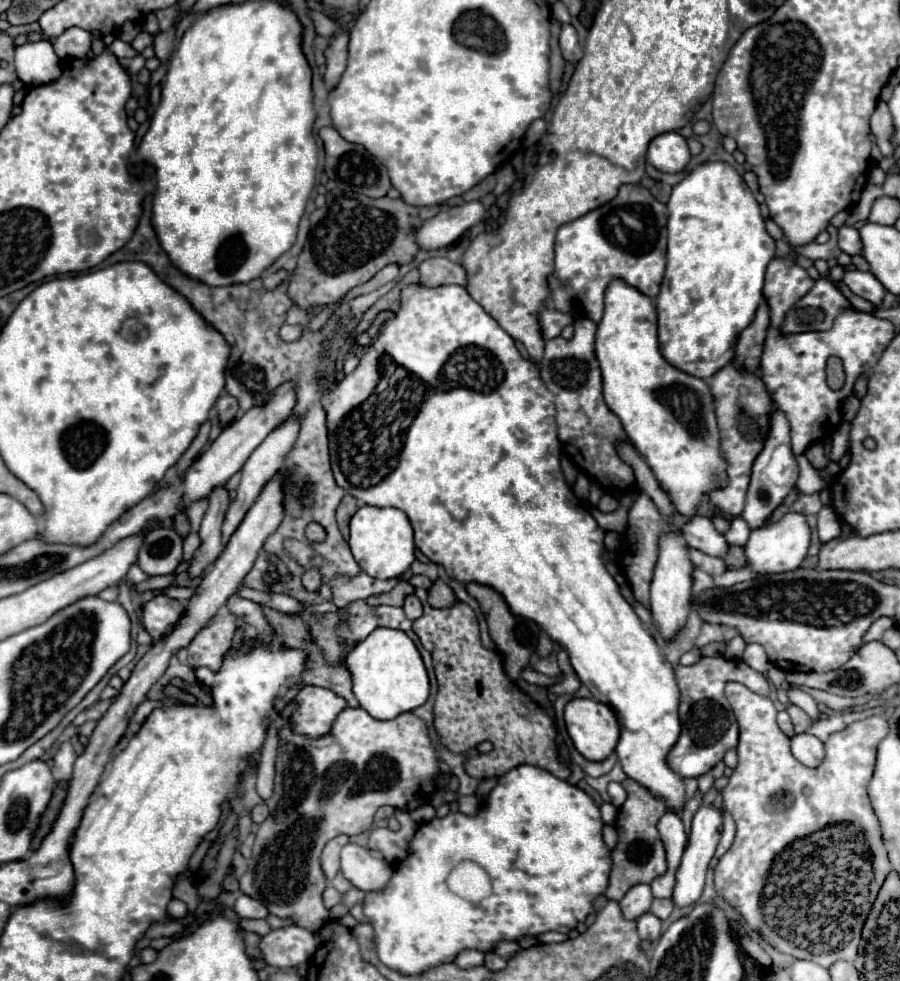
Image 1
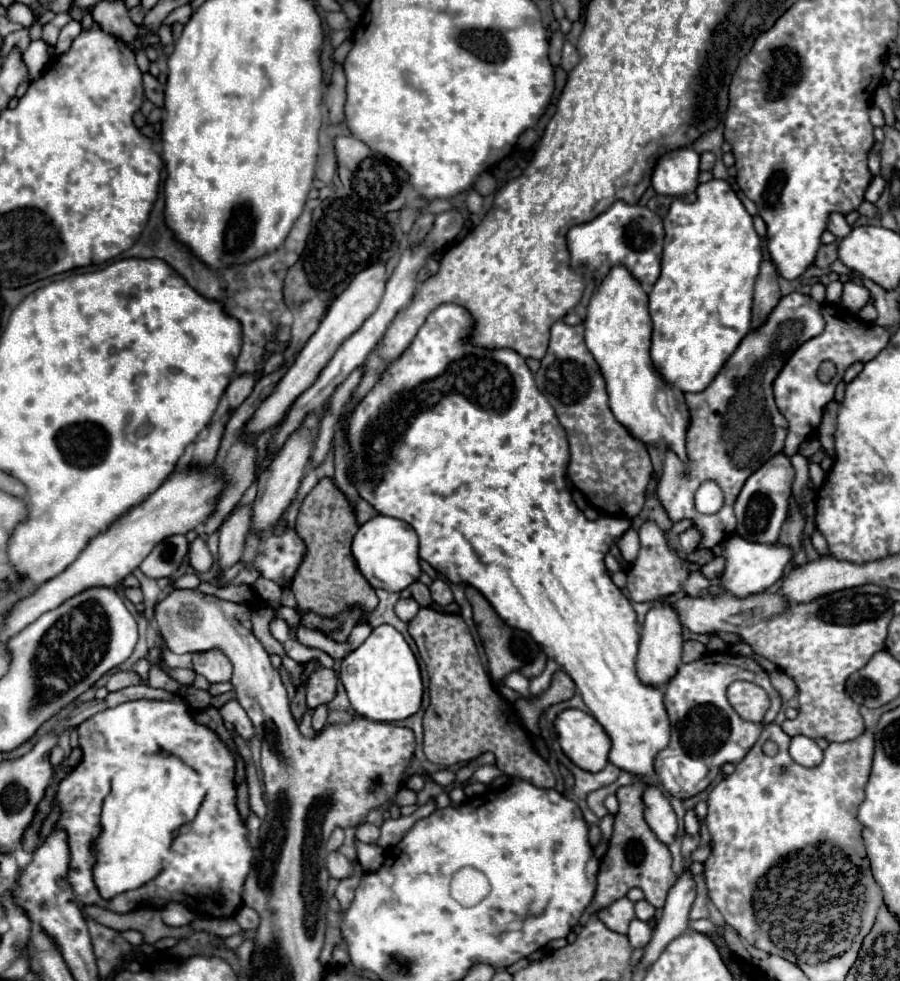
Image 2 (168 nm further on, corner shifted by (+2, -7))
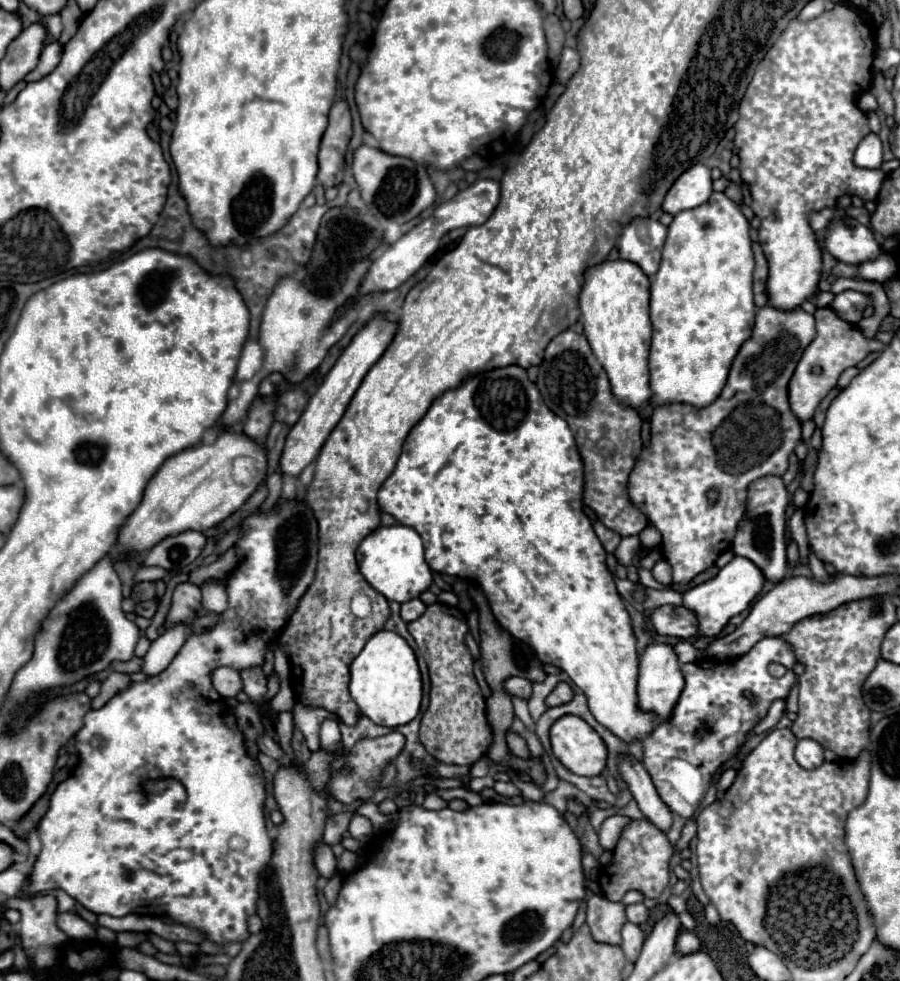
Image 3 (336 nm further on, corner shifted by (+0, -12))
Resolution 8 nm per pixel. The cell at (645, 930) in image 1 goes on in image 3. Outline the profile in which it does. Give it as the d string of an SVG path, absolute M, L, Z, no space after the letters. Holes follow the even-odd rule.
M625 922L625 926L621 928L621 938L623 938L621 950L623 950L625 958L627 958L627 962L635 962L641 948L643 948L643 940L645 940L641 928L637 924Z

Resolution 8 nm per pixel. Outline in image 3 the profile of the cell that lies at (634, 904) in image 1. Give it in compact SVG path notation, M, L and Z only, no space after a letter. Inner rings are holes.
M593 894L587 902L587 926L595 942L621 944L621 926L627 922L625 906L621 902L609 902L603 896Z

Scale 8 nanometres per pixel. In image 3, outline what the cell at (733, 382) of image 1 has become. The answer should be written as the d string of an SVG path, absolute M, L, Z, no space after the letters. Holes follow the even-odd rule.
M763 306L759 312L757 312L757 318L755 318L755 328L753 328L753 336L741 346L739 354L737 354L737 360L733 360L733 366L731 366L731 372L729 372L729 380L719 396L719 400L715 400L711 406L707 408L693 408L693 406L687 406L687 404L671 404L671 406L657 406L653 410L653 416L651 416L651 440L649 440L649 446L643 446L641 450L641 456L635 464L635 468L631 470L629 474L629 482L627 482L627 494L629 494L629 500L635 508L639 508L651 526L655 526L659 532L661 532L661 548L663 548L663 558L671 564L673 568L673 582L675 584L681 584L681 586L687 586L699 572L707 570L709 566L715 564L715 560L719 558L719 554L723 554L725 550L731 548L731 542L733 542L733 534L737 532L737 526L739 526L739 520L743 518L745 514L745 502L747 502L747 490L749 490L749 484L755 482L757 478L763 478L763 476L783 476L789 462L789 454L793 452L793 448L797 446L799 438L801 438L801 422L799 418L791 412L791 406L789 406L789 392L787 392L787 386L789 386L789 380L793 376L793 370L795 370L795 364L799 362L801 354L803 354L803 346L809 346L809 342L815 338L815 318L807 312L803 312L801 308L799 310L793 310L793 312L783 312L783 310L777 310L773 306ZM709 490L717 490L719 492L719 498L715 502L709 502L707 498L707 492Z

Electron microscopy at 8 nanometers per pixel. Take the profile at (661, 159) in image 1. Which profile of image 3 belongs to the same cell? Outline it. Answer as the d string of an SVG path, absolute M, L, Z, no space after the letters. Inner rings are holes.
M705 164L691 166L685 174L677 178L677 182L671 186L671 190L665 196L663 202L663 212L675 216L683 210L693 210L709 200L713 194L711 188L711 170Z

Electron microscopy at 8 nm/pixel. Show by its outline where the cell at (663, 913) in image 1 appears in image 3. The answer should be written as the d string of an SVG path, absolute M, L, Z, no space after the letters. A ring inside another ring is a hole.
M639 902L639 904L631 904L631 906L625 906L625 916L627 916L627 920L629 922L633 922L633 924L641 924L641 922L645 922L647 920L647 908Z

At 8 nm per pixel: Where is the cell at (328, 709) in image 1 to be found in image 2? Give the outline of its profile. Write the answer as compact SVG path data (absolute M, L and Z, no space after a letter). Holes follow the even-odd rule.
M319 705L317 709L315 709L315 713L313 713L313 729L315 731L321 731L323 727L325 727L325 723L327 723L327 707L325 705Z

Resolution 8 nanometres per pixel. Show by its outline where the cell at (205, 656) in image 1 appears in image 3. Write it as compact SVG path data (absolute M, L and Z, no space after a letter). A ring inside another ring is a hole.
M227 666L215 668L213 674L211 674L211 680L213 680L215 690L217 690L223 698L235 698L235 696L241 692L241 688L243 688L241 674L239 674L239 670L235 670L235 668L227 668Z

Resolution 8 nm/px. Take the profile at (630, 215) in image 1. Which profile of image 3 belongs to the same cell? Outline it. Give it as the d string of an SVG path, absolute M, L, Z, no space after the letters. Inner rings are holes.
M635 218L623 228L617 248L623 260L631 260L639 264L647 276L655 276L661 262L665 236L667 228L661 222L653 218Z

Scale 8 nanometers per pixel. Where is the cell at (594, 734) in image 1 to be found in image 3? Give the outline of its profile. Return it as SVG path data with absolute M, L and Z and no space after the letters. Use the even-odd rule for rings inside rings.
M563 716L551 726L551 748L559 762L581 776L597 776L605 770L607 748L601 736L579 716Z

